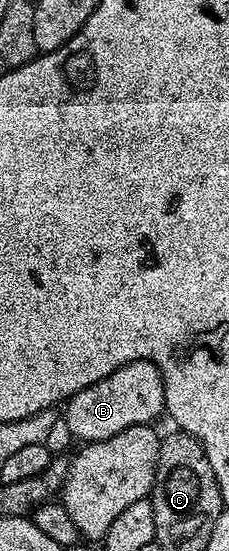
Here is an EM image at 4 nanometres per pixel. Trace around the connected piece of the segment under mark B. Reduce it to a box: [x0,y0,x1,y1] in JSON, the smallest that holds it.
[67,358,167,443]

